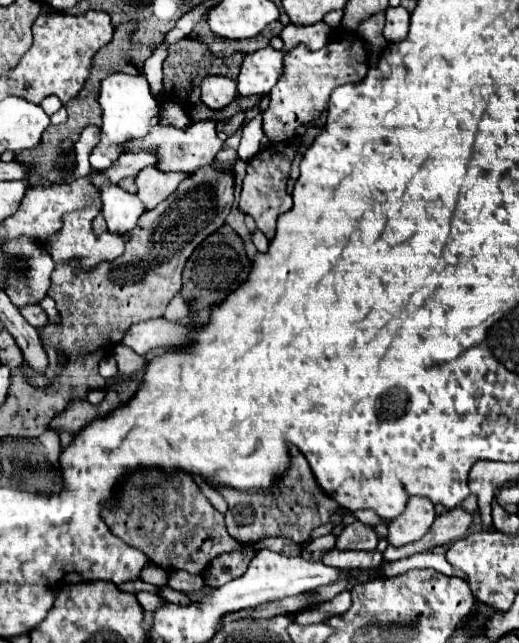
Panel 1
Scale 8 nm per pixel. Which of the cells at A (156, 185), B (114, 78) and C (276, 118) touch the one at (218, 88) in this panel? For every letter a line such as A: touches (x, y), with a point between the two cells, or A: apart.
A: apart
B: apart
C: apart

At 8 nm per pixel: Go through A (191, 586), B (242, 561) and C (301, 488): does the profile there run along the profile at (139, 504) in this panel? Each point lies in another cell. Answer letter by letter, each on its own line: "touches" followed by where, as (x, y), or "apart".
A: touches (186, 571)
B: touches (220, 554)
C: touches (227, 530)

